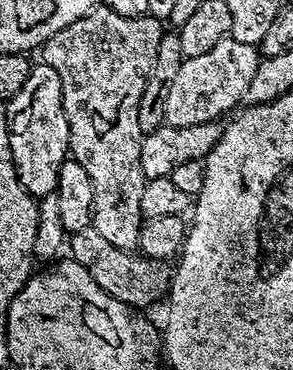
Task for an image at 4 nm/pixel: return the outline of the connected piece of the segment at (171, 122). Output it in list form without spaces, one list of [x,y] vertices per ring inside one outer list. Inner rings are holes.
[[[229,36],[200,56],[183,58],[180,72],[172,79],[172,88],[168,88],[168,100],[164,103],[165,125],[188,128],[217,122],[223,117],[221,114],[229,115],[239,105],[237,102],[245,99],[259,61],[260,54],[255,47],[240,44],[240,40]]]

